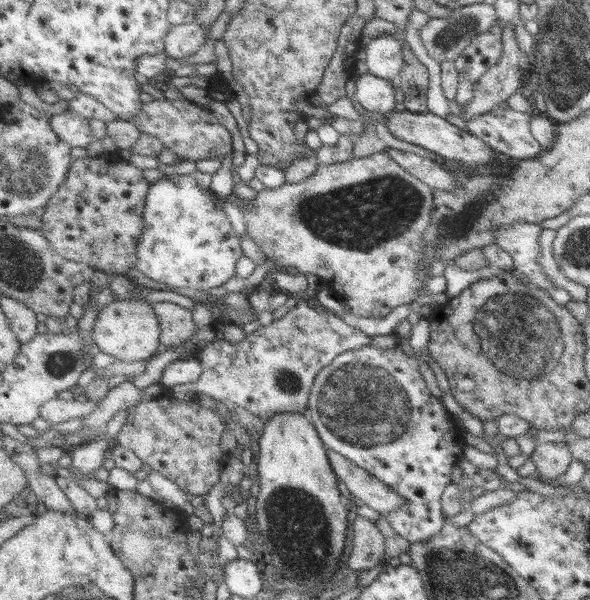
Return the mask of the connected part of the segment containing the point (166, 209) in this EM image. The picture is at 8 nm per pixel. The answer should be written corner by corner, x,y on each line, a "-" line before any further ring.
194,174
166,176
152,185
145,210
145,233
142,235
137,264
139,270
153,281
167,284
169,288
191,288
201,292
220,288
238,274
238,262
245,250
241,235
234,230
224,209
216,204
212,190
202,188

